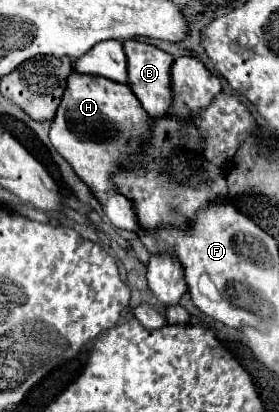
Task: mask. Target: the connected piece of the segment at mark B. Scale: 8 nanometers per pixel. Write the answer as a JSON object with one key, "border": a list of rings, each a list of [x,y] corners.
{"border":[[[125,41],[123,47],[125,47],[125,53],[127,53],[127,61],[129,61],[129,87],[133,89],[141,107],[147,113],[151,113],[151,117],[167,115],[167,111],[173,103],[173,93],[171,93],[173,55],[161,51],[155,45],[141,43],[141,41]]]}

